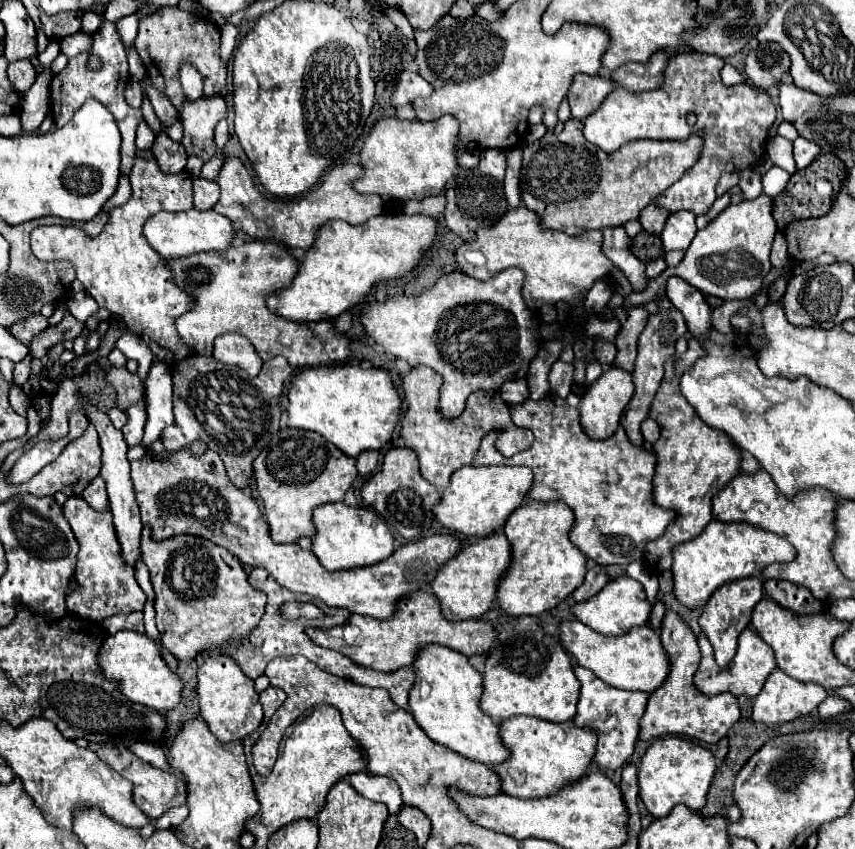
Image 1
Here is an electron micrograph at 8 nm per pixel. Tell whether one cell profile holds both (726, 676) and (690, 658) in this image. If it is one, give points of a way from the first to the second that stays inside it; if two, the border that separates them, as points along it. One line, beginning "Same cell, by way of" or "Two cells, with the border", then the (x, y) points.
Two cells, with the border (697, 638), (701, 661), (693, 678), (694, 687), (710, 697), (728, 692), (738, 698)

